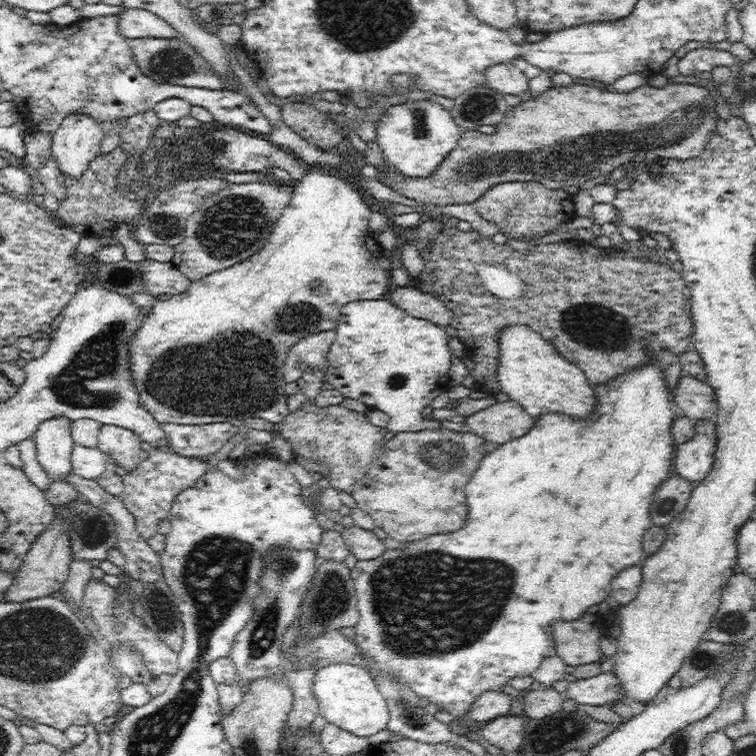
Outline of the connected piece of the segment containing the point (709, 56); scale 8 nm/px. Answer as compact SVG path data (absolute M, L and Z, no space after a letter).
M701 47L689 50L679 59L677 66L680 74L694 76L699 72L710 72L716 66L730 67L740 61L730 51Z

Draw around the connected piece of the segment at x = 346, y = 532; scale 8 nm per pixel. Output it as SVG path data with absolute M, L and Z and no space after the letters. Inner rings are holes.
M357 525L349 528L340 528L343 541L349 551L360 560L378 558L386 552L384 539L378 538L373 531L365 530Z

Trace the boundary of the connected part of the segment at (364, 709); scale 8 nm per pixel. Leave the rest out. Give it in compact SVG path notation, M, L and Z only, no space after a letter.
M336 662L330 666L322 666L316 671L312 691L318 699L320 714L326 722L346 729L354 735L372 736L386 729L390 720L386 699L363 665L352 666Z

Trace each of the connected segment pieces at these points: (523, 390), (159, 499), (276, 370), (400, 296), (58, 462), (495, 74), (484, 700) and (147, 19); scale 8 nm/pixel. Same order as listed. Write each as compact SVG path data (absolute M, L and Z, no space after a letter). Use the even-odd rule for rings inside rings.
M514 324L502 330L498 347L500 356L497 379L502 392L522 406L530 416L537 418L547 412L558 412L570 415L574 419L583 419L593 413L596 406L594 387L582 370L564 358L542 334L528 326Z
M154 446L148 450L148 458L141 460L138 468L128 471L128 474L122 477L123 493L121 495L125 507L132 513L135 528L144 540L158 534L158 524L168 519L174 497L181 490L200 480L206 474L206 470L208 470L206 460L176 454L170 446L166 448Z
M310 167L302 179L296 182L290 204L282 210L282 214L276 221L262 250L249 256L245 261L238 262L237 265L193 281L190 288L182 294L172 295L168 300L155 300L150 313L144 317L142 326L136 330L134 338L130 340L130 371L134 386L140 396L140 406L148 411L158 424L240 423L245 418L258 417L277 425L289 414L287 395L284 391L286 382L283 377L283 367L291 347L317 332L335 330L337 320L340 318L341 310L345 304L352 301L380 299L385 296L387 290L390 290L389 271L382 266L382 257L388 254L378 243L377 236L369 229L372 207L366 205L363 199L355 180L351 180L349 173L342 175L342 173L336 172L334 175L331 168Z
M393 286L387 297L390 302L414 318L430 320L444 329L452 324L452 311L437 297L415 287Z
M64 416L52 418L38 425L33 434L36 456L50 481L65 481L71 474L71 420Z
M512 62L498 63L485 68L484 84L503 94L526 97L528 82L527 76Z
M485 690L473 702L467 716L479 726L493 718L506 715L510 710L513 699L514 697L503 691Z
M124 9L119 15L119 33L127 39L179 37L162 17L144 9Z

